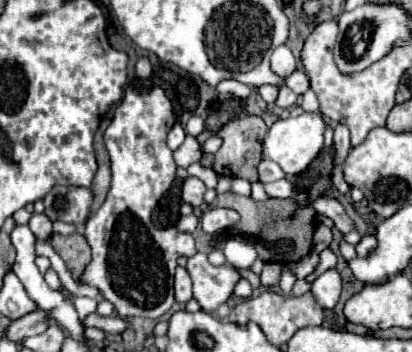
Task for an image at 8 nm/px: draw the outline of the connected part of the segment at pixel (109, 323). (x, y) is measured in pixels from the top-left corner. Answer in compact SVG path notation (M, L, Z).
M97 313L89 315L83 325L93 325L93 327L99 327L103 329L105 333L111 333L111 335L121 335L125 329L129 329L129 323L127 319L121 319L121 317L97 317Z

